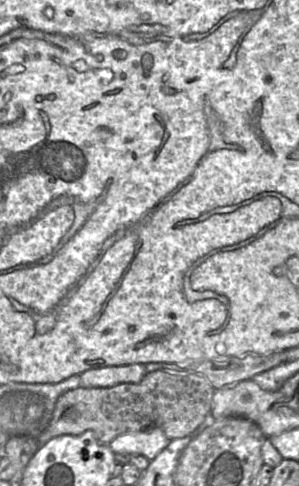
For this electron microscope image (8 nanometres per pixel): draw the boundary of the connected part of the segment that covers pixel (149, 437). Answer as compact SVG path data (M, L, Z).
M152 427L143 431L119 435L108 445L114 453L141 454L149 460L153 460L167 447L170 441L161 428Z

